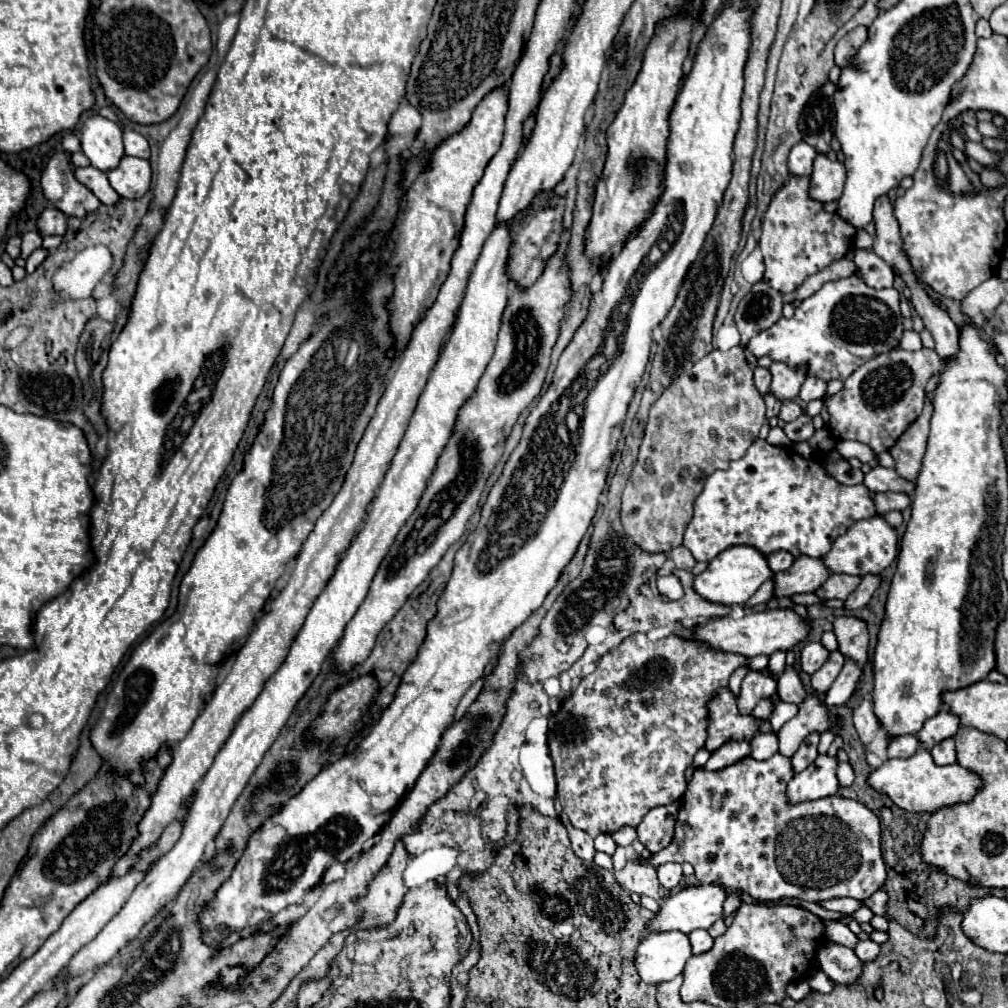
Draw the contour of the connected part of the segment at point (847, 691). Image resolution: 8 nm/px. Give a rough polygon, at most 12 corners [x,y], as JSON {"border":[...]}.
{"border":[[847,660],[825,694],[825,706],[847,704],[861,668]]}

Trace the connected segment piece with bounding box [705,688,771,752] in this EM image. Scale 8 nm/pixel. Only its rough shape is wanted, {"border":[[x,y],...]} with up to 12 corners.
{"border":[[717,690],[709,702],[707,750],[733,738],[771,732],[769,722],[741,716],[737,696]]}

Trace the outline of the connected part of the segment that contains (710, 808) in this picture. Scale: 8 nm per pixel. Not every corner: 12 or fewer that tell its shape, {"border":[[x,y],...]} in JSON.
{"border":[[791,760],[695,770],[671,844],[755,900],[869,898],[879,818]]}

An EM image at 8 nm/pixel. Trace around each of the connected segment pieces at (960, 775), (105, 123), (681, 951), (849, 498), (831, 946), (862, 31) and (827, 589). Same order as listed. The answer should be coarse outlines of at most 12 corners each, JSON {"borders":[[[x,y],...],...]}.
{"borders":[[[929,750],[885,762],[867,786],[909,812],[969,802],[983,782]],[[99,114],[81,128],[81,150],[103,172],[125,156],[121,128]],[[683,932],[649,934],[635,952],[643,982],[679,976],[691,958]],[[755,440],[707,478],[683,546],[821,558],[863,484]],[[835,942],[817,950],[817,964],[833,982],[855,982],[861,960]],[[857,26],[835,46],[835,64],[847,58],[867,40],[867,28]],[[829,574],[819,586],[821,600],[845,600],[859,586],[861,578]]]}

